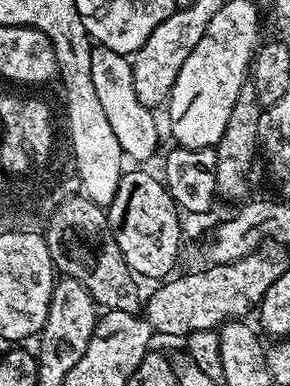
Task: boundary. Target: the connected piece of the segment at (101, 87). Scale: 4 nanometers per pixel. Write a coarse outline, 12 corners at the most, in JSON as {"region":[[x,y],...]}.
{"region":[[93,47],[90,79],[129,161],[160,144],[157,113],[134,94],[131,59]]}

